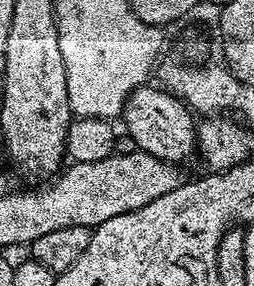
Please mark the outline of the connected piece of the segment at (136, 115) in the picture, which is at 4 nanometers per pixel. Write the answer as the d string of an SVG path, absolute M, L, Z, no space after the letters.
M146 84L138 90L133 90L131 96L125 101L124 133L131 140L135 140L138 150L147 152L164 162L181 164L184 158L195 154L197 122L189 107L180 98L176 98L164 88L154 86Z

